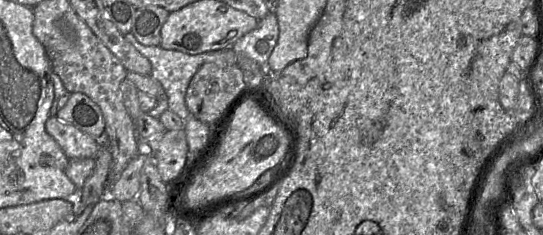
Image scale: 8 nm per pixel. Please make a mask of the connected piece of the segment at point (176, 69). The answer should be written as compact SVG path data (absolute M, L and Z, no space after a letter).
M132 32L127 33L125 37L132 44L132 46L134 46L134 48L151 63L152 72L150 75L164 88L167 96L168 109L184 120L194 118L188 110L185 102L188 86L200 67L216 58L217 55L215 53L217 51L190 55L176 50L167 50L162 48L160 45L145 46L136 39Z

